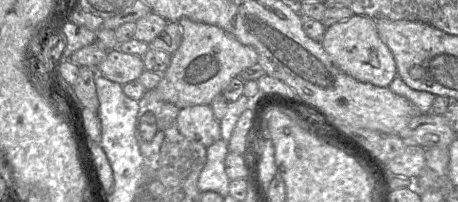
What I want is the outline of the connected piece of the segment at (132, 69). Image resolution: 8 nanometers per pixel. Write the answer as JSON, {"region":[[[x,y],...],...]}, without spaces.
{"region":[[[117,47],[108,51],[105,59],[97,66],[97,73],[103,77],[117,82],[121,85],[133,80],[137,80],[142,72],[145,70],[143,63],[143,56],[127,54],[121,52]]]}

